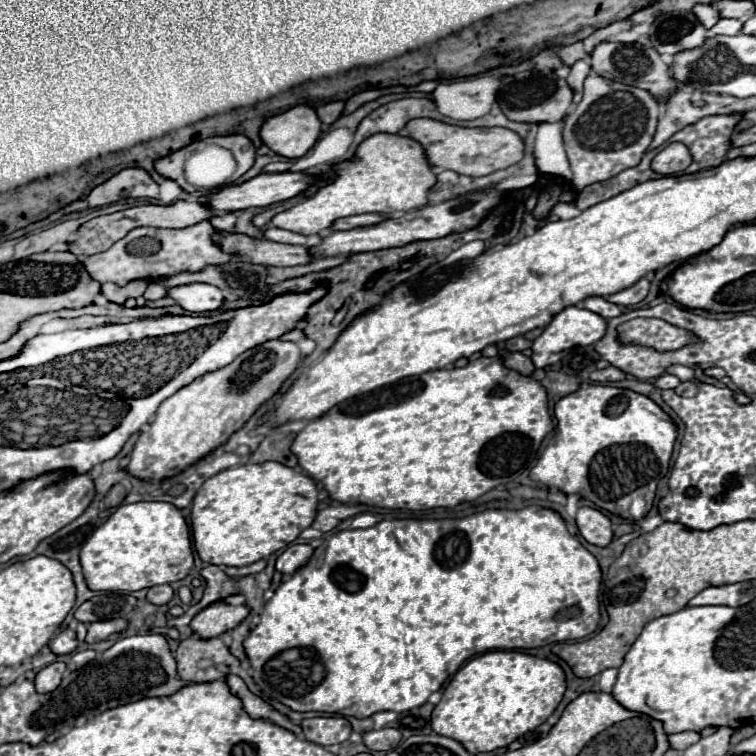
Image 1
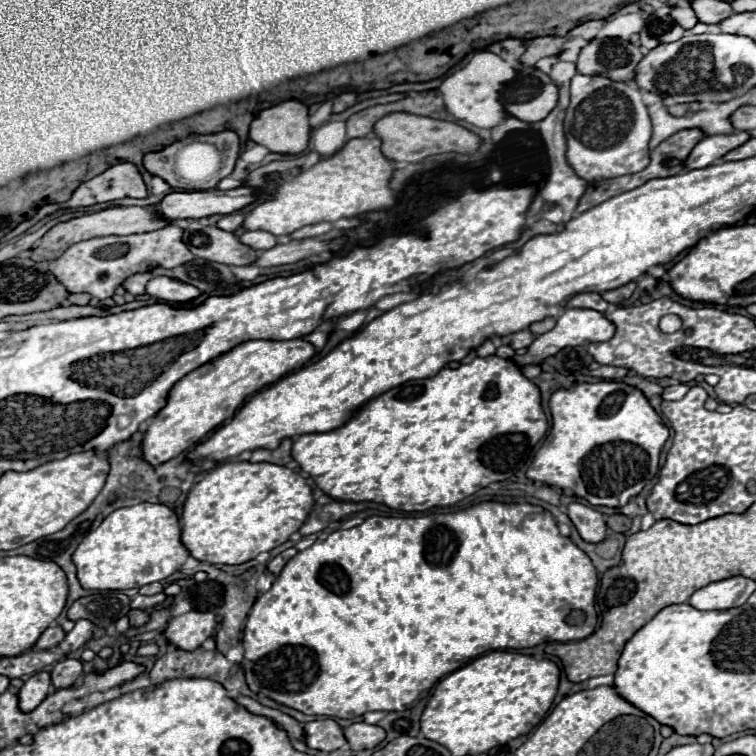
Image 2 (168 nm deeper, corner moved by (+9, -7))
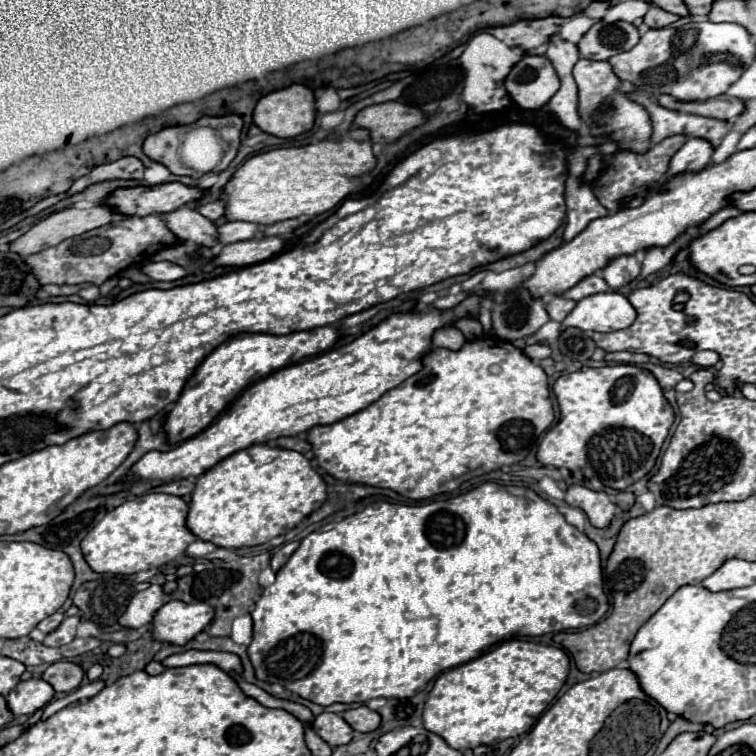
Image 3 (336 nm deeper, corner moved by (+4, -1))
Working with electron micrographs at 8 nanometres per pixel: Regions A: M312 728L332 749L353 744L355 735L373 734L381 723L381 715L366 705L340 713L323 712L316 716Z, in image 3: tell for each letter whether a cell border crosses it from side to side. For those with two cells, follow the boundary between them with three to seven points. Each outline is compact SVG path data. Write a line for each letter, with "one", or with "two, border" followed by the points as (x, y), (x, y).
A: two, border (340, 713), (348, 724), (355, 734)

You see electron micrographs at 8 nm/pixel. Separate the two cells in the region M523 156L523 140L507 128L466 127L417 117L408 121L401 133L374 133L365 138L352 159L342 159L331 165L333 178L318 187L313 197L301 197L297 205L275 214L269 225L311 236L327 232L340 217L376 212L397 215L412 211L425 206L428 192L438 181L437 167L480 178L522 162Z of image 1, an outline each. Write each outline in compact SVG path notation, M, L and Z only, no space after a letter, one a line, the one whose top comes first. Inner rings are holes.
M417 117L408 121L403 130L406 136L421 144L427 162L433 169L451 169L460 175L480 178L494 171L505 170L522 162L524 143L521 137L504 127L466 127L443 123L429 117Z
M402 132L395 134L374 133L359 143L352 159L342 159L331 166L334 172L331 180L325 181L322 187L318 187L319 189L313 197L307 197L306 199L301 197L297 205L293 205L282 213L275 214L269 225L286 229L286 231L293 231L293 233L299 233L300 235L311 236L327 232L333 221L340 219L340 217L365 213L376 214L376 212L397 215L397 213L412 211L425 206L428 192L438 181L436 179L437 173L427 162L421 144Z

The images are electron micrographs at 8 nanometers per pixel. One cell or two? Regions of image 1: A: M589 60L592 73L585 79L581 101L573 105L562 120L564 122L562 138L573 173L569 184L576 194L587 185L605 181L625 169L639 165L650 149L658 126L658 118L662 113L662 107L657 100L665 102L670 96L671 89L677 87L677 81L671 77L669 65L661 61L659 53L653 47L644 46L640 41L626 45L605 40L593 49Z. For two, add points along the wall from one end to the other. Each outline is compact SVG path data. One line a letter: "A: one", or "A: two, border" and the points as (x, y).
A: two, border (592, 72), (596, 72), (611, 80), (618, 80), (644, 88), (658, 99)

